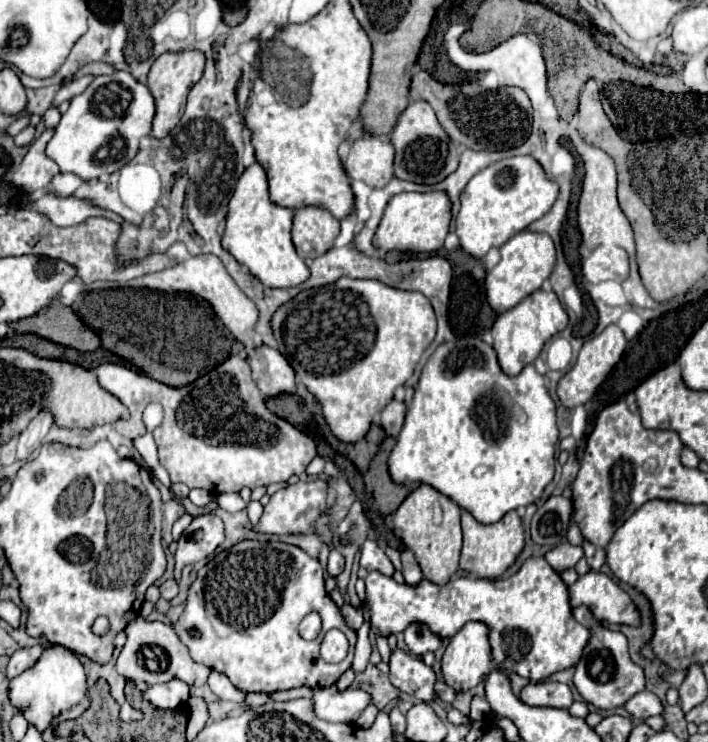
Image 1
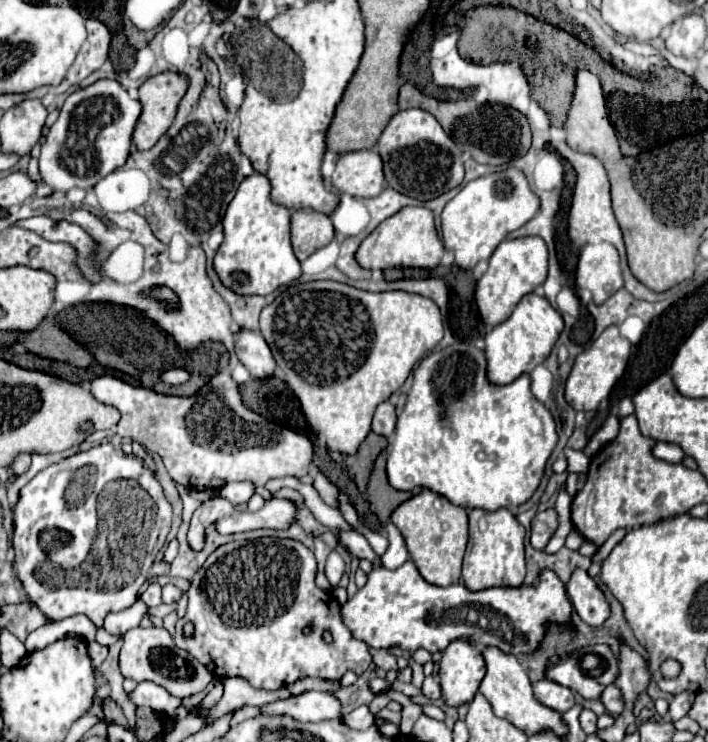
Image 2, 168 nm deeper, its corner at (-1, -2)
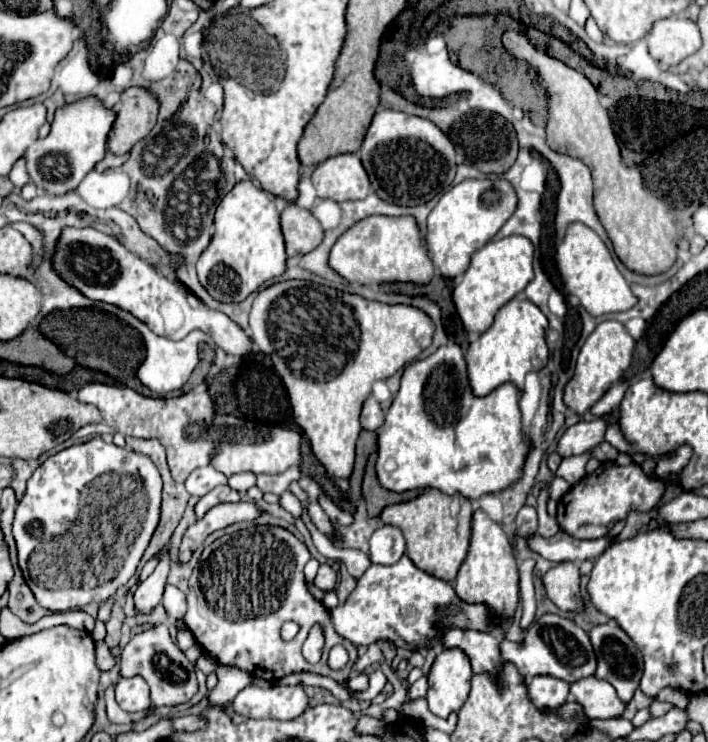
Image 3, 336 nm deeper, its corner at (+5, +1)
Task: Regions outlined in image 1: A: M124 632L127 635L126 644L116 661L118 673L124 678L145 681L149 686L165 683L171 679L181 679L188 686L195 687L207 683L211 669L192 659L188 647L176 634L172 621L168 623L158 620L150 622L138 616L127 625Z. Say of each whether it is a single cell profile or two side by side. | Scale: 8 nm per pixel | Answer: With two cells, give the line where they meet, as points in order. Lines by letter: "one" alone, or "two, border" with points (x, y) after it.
A: one

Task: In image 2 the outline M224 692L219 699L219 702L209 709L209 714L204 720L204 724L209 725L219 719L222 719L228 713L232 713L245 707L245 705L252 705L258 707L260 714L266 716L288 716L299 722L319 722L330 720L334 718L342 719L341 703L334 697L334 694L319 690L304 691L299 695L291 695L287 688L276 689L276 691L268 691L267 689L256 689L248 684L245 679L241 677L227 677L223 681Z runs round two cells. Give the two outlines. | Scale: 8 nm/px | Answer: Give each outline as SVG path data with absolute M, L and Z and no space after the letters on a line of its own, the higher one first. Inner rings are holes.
M241 677L224 678L223 686L223 695L219 702L209 709L209 714L204 720L204 724L212 724L228 715L228 713L245 707L245 705L260 707L267 703L273 703L273 701L286 699L291 695L287 688L276 689L276 691L256 689Z
M319 690L290 695L286 699L273 701L258 708L260 714L266 716L288 716L303 723L343 717L341 703L334 697L334 694Z

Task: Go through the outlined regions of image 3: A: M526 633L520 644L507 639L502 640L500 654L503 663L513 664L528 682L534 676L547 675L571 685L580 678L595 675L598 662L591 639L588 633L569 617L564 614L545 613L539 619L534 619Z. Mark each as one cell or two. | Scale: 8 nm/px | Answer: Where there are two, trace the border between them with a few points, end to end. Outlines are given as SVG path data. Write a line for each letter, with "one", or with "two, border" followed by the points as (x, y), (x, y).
A: one

